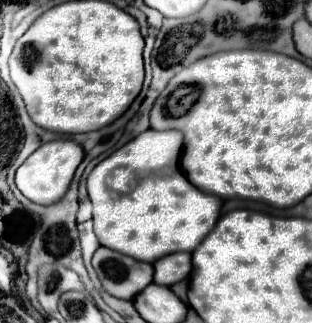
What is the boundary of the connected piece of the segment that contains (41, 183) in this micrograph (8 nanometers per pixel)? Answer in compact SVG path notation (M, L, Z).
M74 140L46 142L36 152L32 152L26 158L26 162L16 170L16 186L28 200L32 200L36 204L58 202L66 194L66 190L72 182L72 176L74 176L78 164L82 162L82 158L84 158L84 150Z

